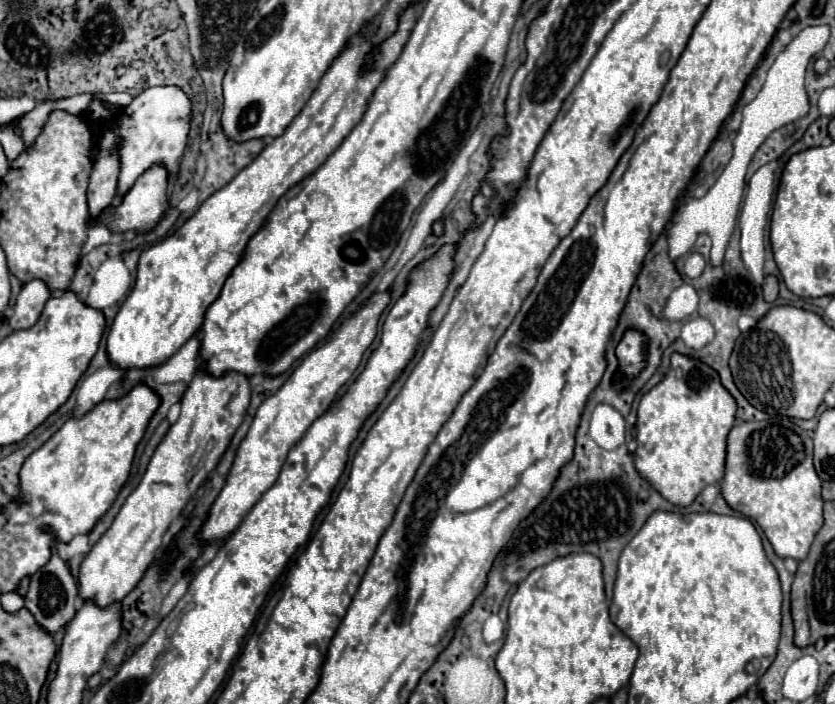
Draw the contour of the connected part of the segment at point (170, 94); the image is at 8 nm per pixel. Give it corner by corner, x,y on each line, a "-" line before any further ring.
149,87
143,93
139,93
121,113
119,117
119,137
123,139
119,147
121,155
121,175
119,175
119,187
117,193
127,193
135,179
149,169
153,163
163,165
169,175
175,175
179,169
179,157
185,151
187,135
191,129
191,99
181,91
181,87

